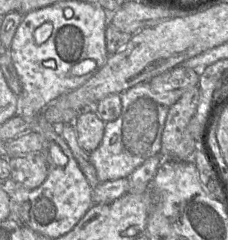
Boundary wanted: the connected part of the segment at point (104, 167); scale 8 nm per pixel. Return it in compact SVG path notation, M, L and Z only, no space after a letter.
M142 82L121 94L122 109L119 117L105 123L100 145L89 153L99 182L127 178L137 167L161 150L162 132L168 108L151 98L149 82Z

